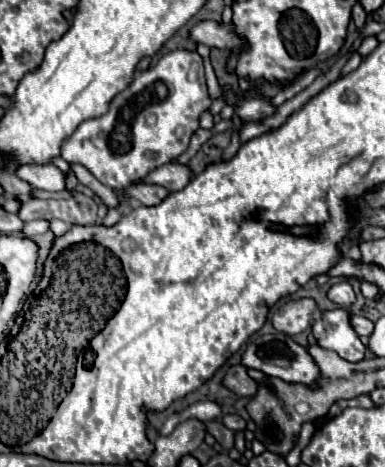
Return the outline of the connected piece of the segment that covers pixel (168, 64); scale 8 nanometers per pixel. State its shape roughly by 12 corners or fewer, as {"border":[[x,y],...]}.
{"border":[[202,58],[136,72],[60,146],[126,188],[182,154],[212,104]]}

